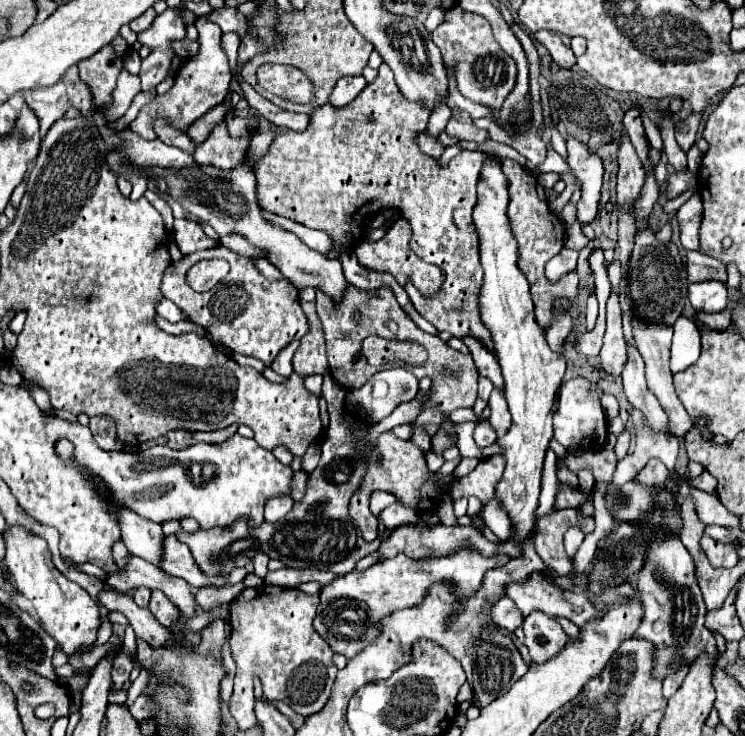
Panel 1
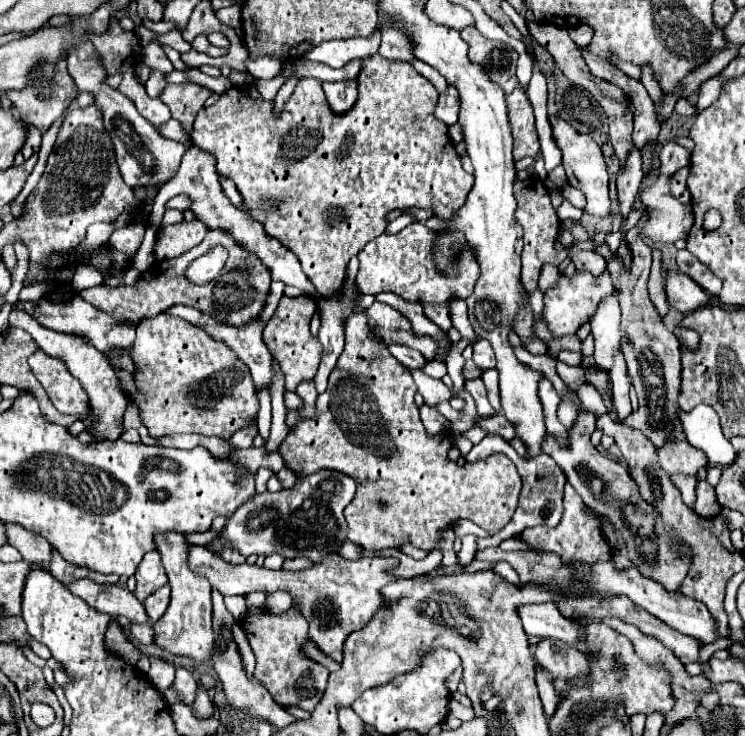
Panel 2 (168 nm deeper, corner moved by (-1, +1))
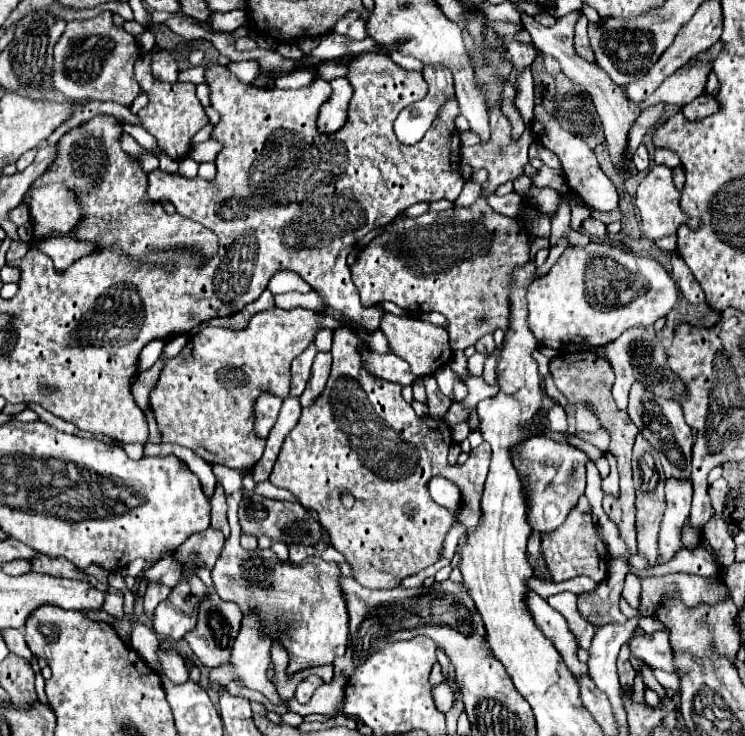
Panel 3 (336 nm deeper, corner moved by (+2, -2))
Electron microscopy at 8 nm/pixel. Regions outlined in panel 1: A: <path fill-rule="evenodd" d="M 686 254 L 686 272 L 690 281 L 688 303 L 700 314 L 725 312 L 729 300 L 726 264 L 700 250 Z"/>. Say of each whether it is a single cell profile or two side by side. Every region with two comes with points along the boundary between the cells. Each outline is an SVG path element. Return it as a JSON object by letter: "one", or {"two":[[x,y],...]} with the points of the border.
{"A":{"two":[[725,283],[711,279],[690,284]]}}

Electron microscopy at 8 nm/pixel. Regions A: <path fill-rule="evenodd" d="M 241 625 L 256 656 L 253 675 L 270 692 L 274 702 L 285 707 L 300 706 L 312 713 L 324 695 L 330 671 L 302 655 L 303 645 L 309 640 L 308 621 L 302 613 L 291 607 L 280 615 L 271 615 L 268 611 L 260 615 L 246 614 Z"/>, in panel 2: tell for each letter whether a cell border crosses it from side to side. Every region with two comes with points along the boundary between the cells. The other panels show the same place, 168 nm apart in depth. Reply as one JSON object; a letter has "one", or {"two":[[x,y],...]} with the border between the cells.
{"A":"one"}

